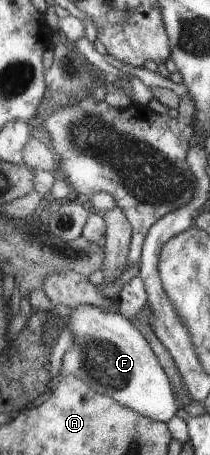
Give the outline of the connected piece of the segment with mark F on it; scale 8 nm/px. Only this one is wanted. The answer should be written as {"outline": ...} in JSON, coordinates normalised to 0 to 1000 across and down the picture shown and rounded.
{"outline":[[[386,668],[338,679],[348,684],[314,719],[352,736],[352,756],[324,765],[305,780],[300,802],[286,811],[290,831],[324,824],[381,829],[429,846],[448,862],[486,864],[557,881],[562,888],[638,899],[714,923],[771,925],[795,932],[848,897],[843,881],[800,846],[790,822],[752,802],[743,782],[648,719],[571,688],[500,684],[457,670]]]}

